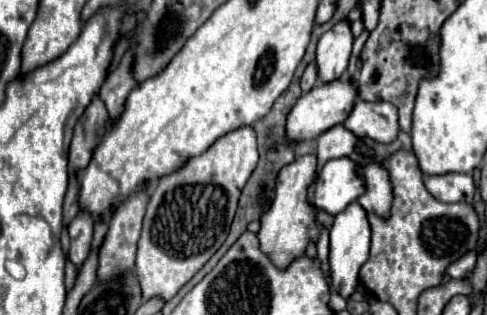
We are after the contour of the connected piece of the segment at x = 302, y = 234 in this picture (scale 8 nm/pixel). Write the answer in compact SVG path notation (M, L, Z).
M305 154L281 168L277 182L275 182L275 198L271 204L261 212L259 222L261 228L257 232L261 252L269 256L269 260L279 268L285 270L293 260L305 256L305 250L309 242L317 244L319 234L323 228L331 228L333 216L327 214L325 210L319 210L307 200L307 188L315 182L317 176L317 156L315 154Z

